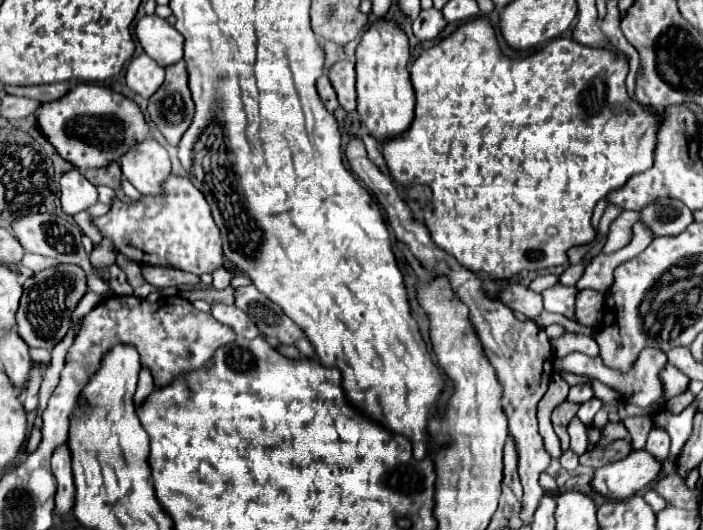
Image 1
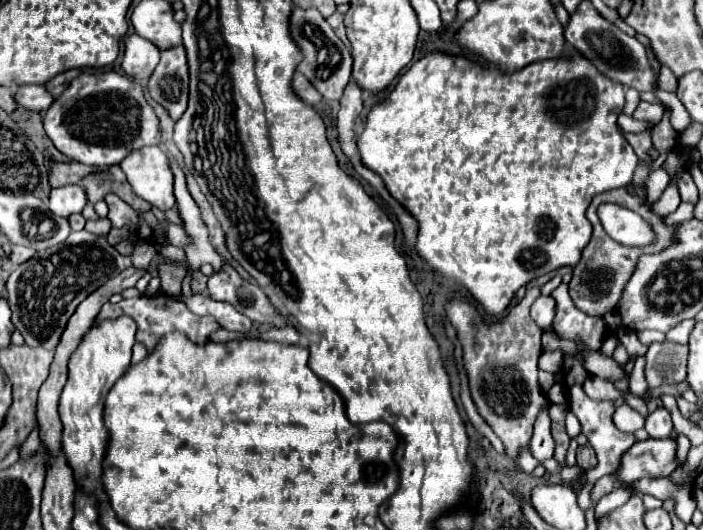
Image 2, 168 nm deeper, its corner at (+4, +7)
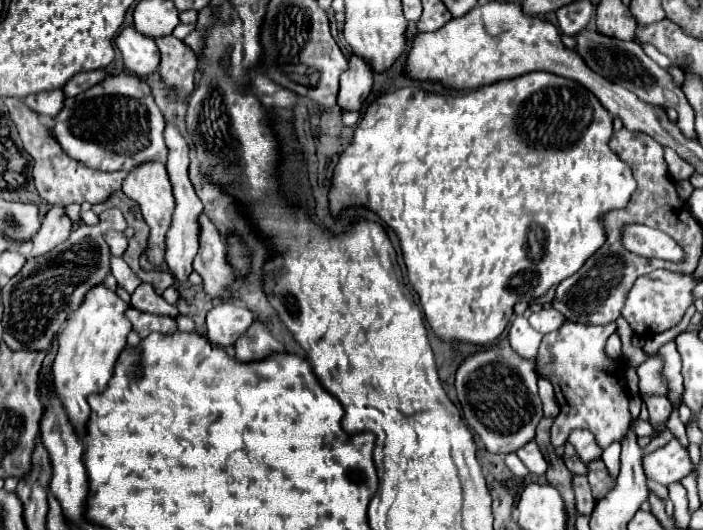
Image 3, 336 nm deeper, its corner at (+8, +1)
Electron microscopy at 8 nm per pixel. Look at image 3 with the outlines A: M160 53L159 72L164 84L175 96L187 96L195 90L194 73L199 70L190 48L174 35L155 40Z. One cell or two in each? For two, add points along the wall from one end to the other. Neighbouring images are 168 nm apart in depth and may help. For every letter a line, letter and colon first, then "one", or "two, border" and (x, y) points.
A: one

